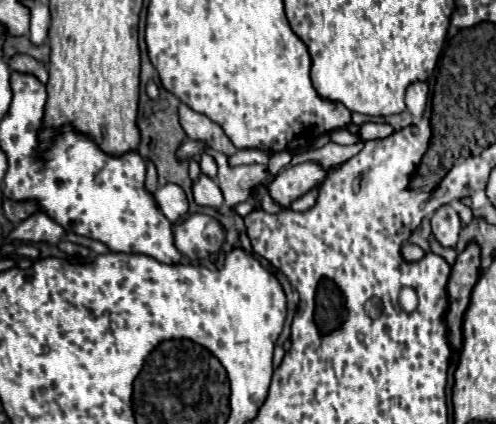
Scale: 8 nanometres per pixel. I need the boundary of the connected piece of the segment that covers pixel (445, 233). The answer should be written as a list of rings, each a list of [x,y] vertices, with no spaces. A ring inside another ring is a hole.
[[[441,205],[433,215],[431,215],[431,227],[437,237],[437,241],[443,247],[453,247],[457,245],[459,231],[461,231],[461,219],[457,211],[451,205]]]

